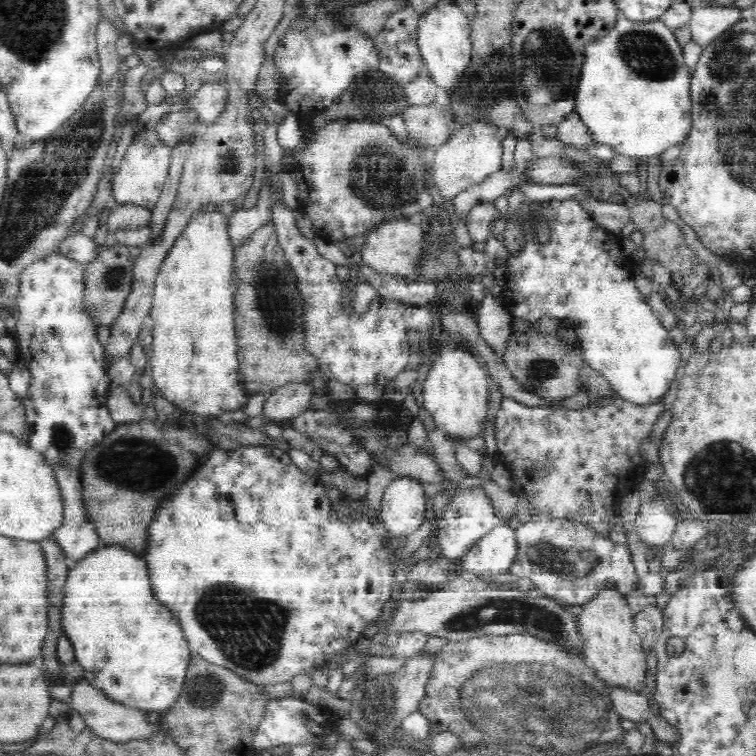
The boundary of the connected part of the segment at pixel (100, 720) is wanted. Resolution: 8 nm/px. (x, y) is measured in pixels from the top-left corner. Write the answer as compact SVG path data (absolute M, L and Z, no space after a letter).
M78 681L71 692L70 708L76 710L82 720L98 735L113 741L130 740L133 737L144 737L154 734L155 726L141 718L140 711L122 706L117 701L110 700L102 691Z

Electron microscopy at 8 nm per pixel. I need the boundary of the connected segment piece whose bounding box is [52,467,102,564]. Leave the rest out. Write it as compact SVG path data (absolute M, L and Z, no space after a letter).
M60 467L53 469L63 493L65 519L63 526L52 537L68 562L75 564L93 549L102 546L102 542L83 502L80 473L61 470Z

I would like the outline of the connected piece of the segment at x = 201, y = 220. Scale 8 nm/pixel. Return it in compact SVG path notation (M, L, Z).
M210 205L200 211L175 240L172 248L162 260L158 270L154 288L149 321L152 332L150 347L150 372L153 390L184 410L186 414L208 418L226 418L230 411L242 409L250 397L245 392L240 374L240 359L236 346L236 330L234 330L234 306L232 298L235 293L230 291L234 246L226 239L225 216L215 211L216 206Z

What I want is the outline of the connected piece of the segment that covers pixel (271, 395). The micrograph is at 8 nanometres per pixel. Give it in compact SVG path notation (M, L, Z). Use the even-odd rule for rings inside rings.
M276 386L266 395L261 417L265 423L294 419L309 408L311 398L310 386Z

